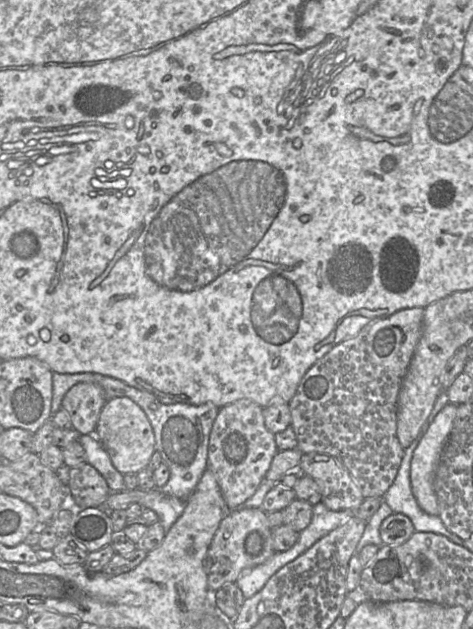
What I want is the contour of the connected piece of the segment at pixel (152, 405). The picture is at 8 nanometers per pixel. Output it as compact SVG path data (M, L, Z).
M54 372L52 376L52 414L61 409L63 397L68 390L81 382L100 386L107 400L115 397L130 398L141 407L148 417L154 432L155 450L161 455L162 462L168 467L170 477L165 485L148 492L140 504L147 509L153 510L158 515L159 522L167 533L184 512L188 498L207 469L209 436L220 407L212 403L201 405L163 403L148 391L132 387L119 379L99 373Z

